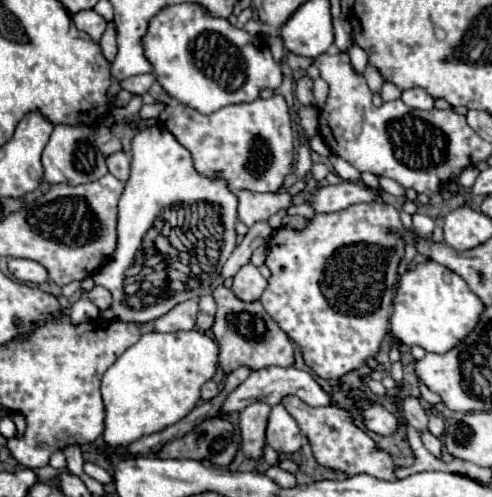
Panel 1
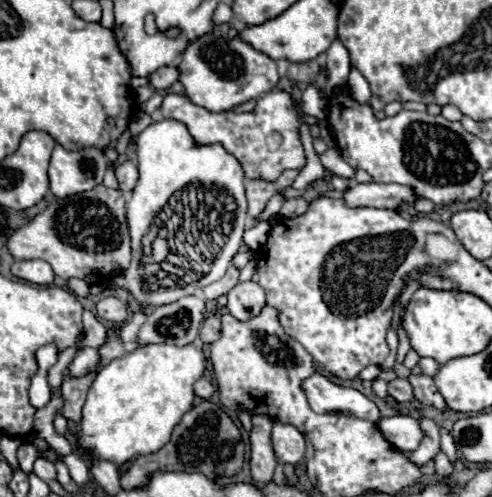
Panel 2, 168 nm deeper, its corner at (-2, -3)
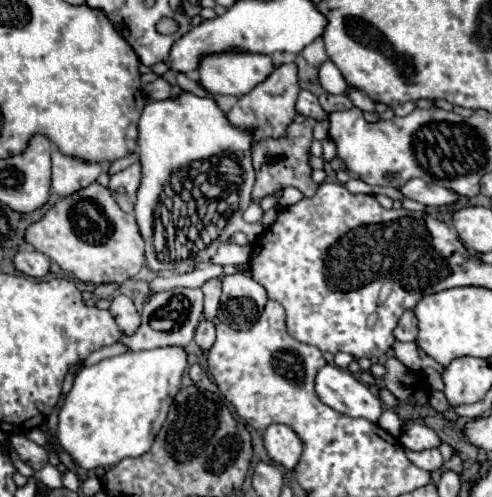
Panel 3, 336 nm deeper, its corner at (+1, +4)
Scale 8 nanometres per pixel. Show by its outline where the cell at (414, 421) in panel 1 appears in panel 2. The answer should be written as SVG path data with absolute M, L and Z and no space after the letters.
M422 417L422 419L420 419L420 429L422 429L422 433L424 433L424 437L422 437L422 441L420 441L420 447L410 453L410 461L414 461L416 465L422 465L422 463L430 461L430 459L440 451L438 425L436 425L432 419Z

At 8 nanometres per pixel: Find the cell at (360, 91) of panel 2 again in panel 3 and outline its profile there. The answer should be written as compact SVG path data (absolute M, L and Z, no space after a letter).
M349 88L349 98L351 98L353 106L357 106L361 112L375 112L375 102L365 92Z

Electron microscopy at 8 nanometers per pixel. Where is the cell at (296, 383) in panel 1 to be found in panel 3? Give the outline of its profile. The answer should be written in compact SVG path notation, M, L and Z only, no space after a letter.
M325 364L315 378L317 396L333 410L345 416L359 416L369 422L377 422L383 404L363 382L359 382L349 370Z

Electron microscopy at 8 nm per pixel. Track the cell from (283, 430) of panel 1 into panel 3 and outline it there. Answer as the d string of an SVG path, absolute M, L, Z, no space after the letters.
M273 424L263 434L263 444L271 462L293 470L299 462L303 444L299 436L285 424Z

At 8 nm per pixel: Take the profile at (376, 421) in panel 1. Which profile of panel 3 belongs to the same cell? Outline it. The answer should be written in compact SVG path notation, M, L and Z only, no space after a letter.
M405 424L405 430L403 434L399 436L399 442L403 444L403 448L407 450L415 450L415 452L421 452L425 448L439 448L441 440L439 436L425 424Z

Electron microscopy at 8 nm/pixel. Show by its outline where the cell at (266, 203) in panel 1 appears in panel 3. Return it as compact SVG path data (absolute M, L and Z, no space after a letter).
M305 118L301 124L291 122L285 130L285 136L281 138L265 138L253 144L253 168L257 172L257 182L253 188L253 200L261 200L269 194L275 194L283 190L285 186L299 188L303 196L313 196L317 190L317 184L311 178L313 168L309 166L309 148L313 142L313 126L317 120Z

